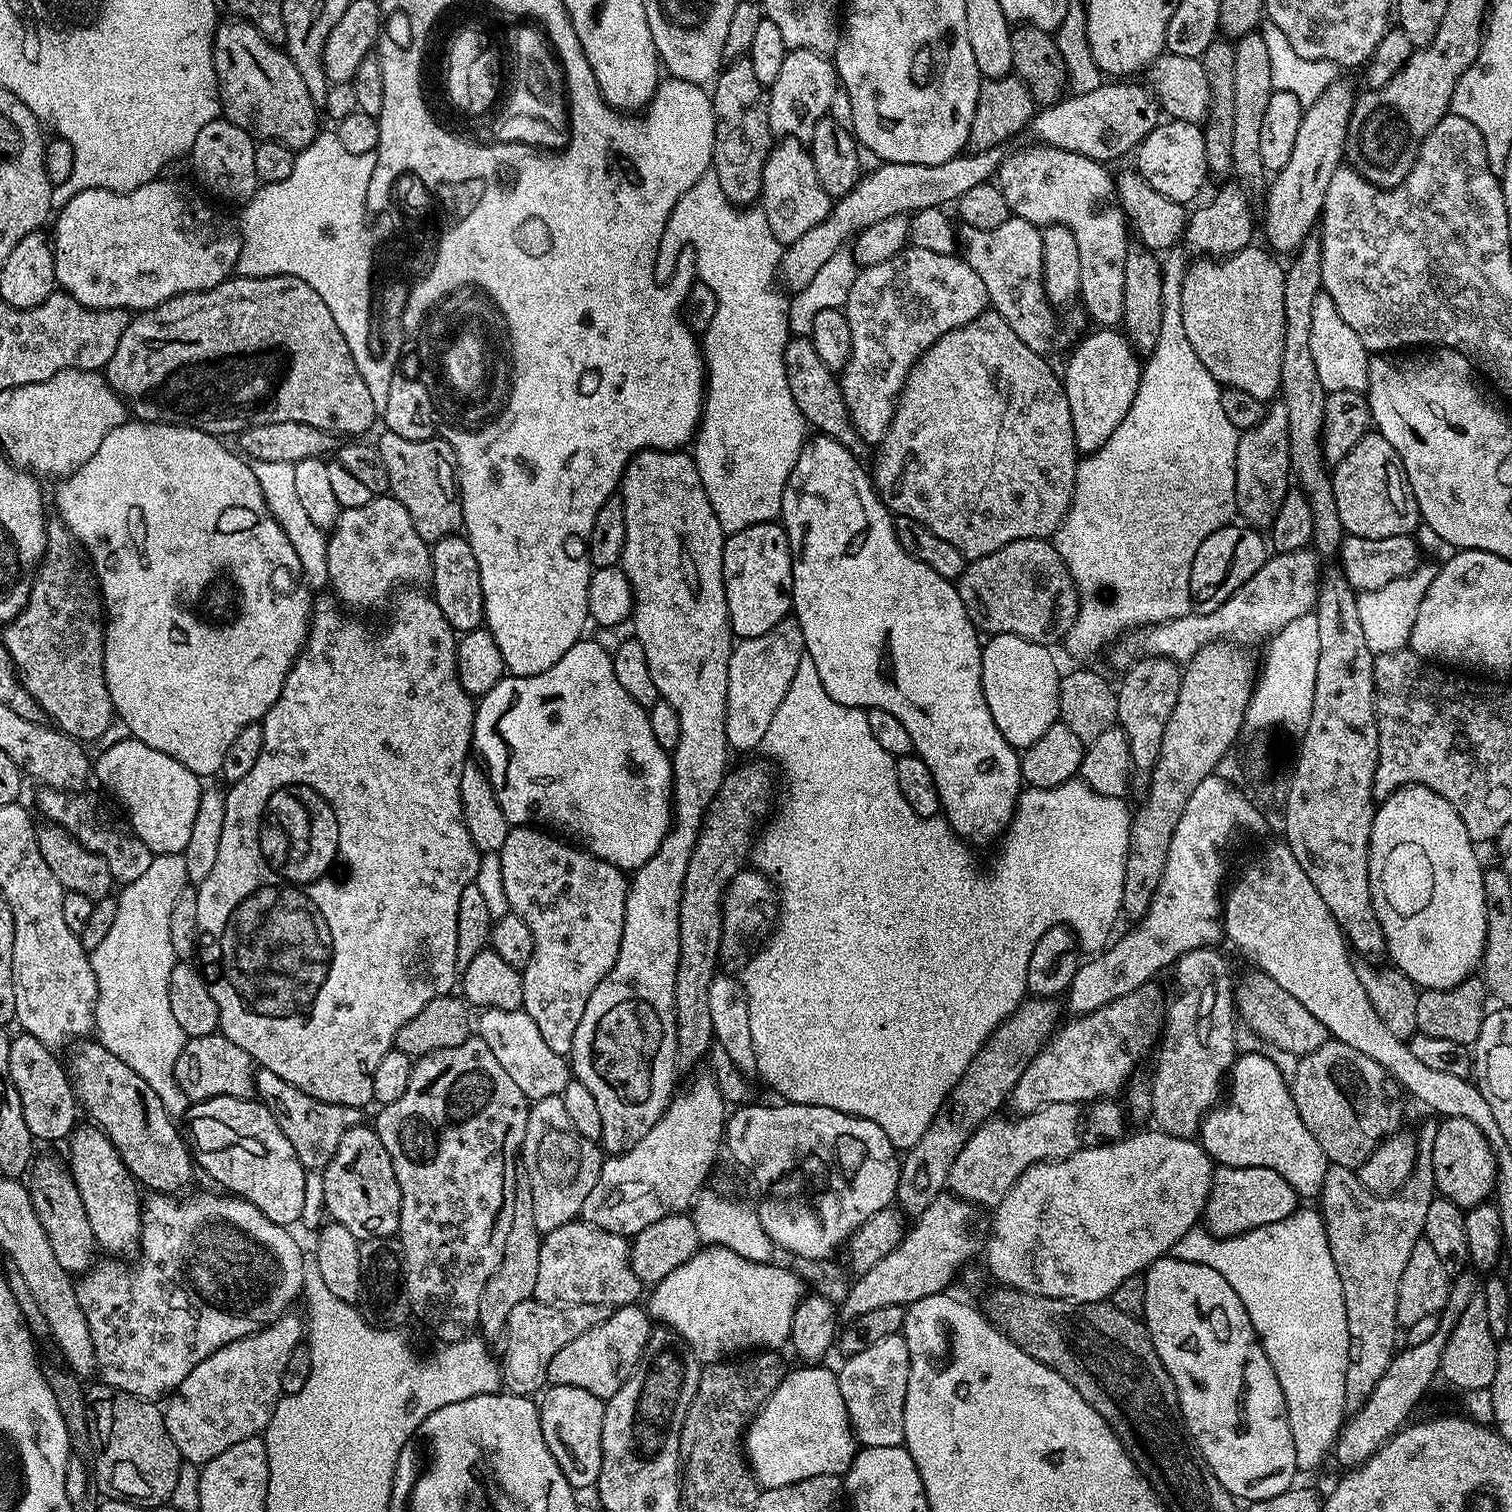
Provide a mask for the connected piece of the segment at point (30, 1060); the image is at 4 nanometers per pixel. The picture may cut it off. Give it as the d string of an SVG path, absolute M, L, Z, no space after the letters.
M21 1031L20 1036L10 1039L10 1078L18 1098L22 1098L22 1114L30 1130L33 1141L61 1140L67 1141L77 1127L76 1110L78 1101L69 1073L60 1065L60 1060L53 1049L48 1048L29 1032Z

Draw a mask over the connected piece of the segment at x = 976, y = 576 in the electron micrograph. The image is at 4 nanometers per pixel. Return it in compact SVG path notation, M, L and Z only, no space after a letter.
M1026 538L1010 542L1010 546L994 550L994 554L967 561L964 573L955 581L955 585L962 598L962 606L966 606L966 614L972 619L972 625L981 633L988 632L989 637L1014 634L1030 642L1053 646L1052 644L1058 643L1059 640L1061 643L1067 637L1068 631L1078 618L1080 592L1076 589L1076 583L1066 562L1062 560L1062 554L1058 554L1058 550L1048 538Z

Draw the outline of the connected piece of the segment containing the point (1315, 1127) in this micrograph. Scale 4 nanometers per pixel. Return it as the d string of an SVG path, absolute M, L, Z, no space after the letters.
M1329 1038L1318 1050L1300 1057L1290 1087L1306 1130L1314 1134L1314 1142L1322 1146L1329 1164L1359 1169L1376 1145L1401 1127L1404 1104L1400 1101L1400 1083L1374 1058L1366 1058L1362 1050L1354 1050L1341 1040Z

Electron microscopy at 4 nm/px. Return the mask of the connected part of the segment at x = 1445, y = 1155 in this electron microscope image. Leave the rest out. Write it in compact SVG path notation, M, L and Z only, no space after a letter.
M1444 1118L1439 1121L1434 1138L1434 1178L1436 1179L1436 1191L1450 1202L1454 1202L1462 1209L1473 1208L1485 1203L1496 1190L1496 1159L1490 1150L1490 1142L1474 1126L1474 1122L1466 1122L1466 1118Z

